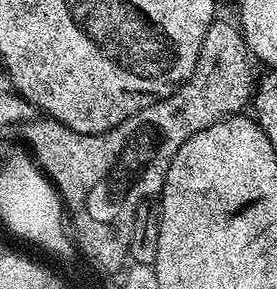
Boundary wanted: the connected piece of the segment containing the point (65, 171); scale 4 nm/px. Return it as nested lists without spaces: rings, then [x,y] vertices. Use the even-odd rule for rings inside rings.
[[[218,18],[208,26],[204,34],[194,73],[171,96],[155,100],[112,130],[100,134],[80,134],[49,118],[39,118],[28,125],[29,151],[62,197],[77,251],[79,248],[90,259],[90,264],[96,271],[121,273],[127,267],[132,242],[132,218],[136,214],[136,206],[140,206],[142,200],[161,193],[168,166],[172,166],[172,158],[176,158],[176,150],[180,150],[180,146],[184,146],[184,142],[188,142],[192,134],[220,122],[225,116],[239,115],[245,109],[242,107],[251,103],[250,64],[252,65],[252,60],[239,25],[234,22],[229,24]]]

